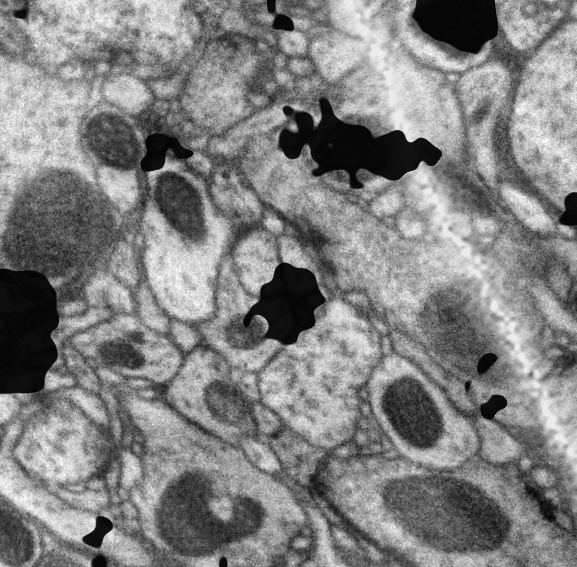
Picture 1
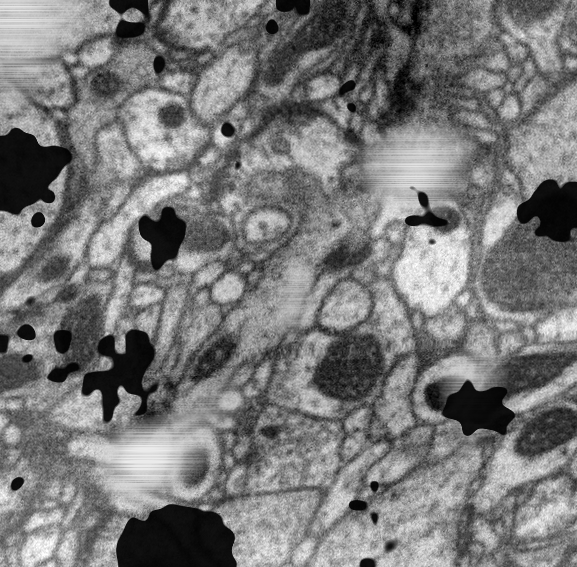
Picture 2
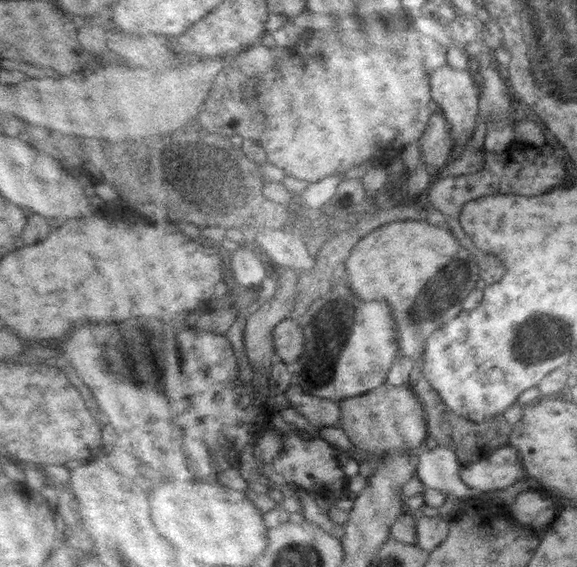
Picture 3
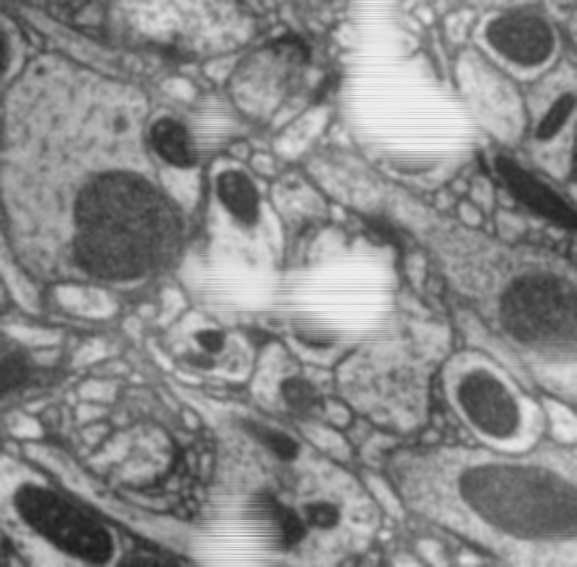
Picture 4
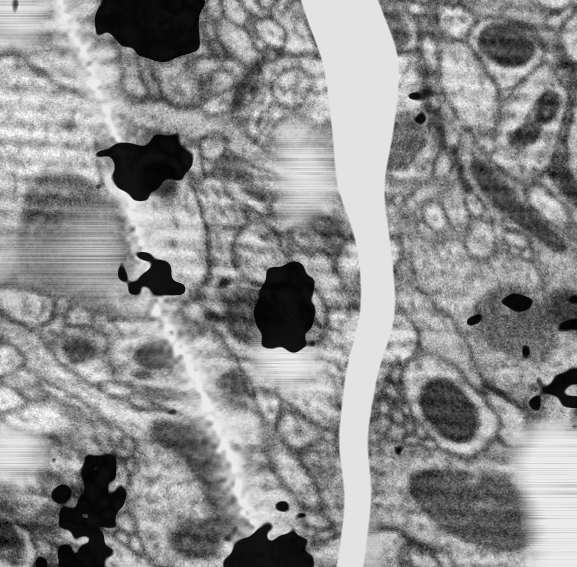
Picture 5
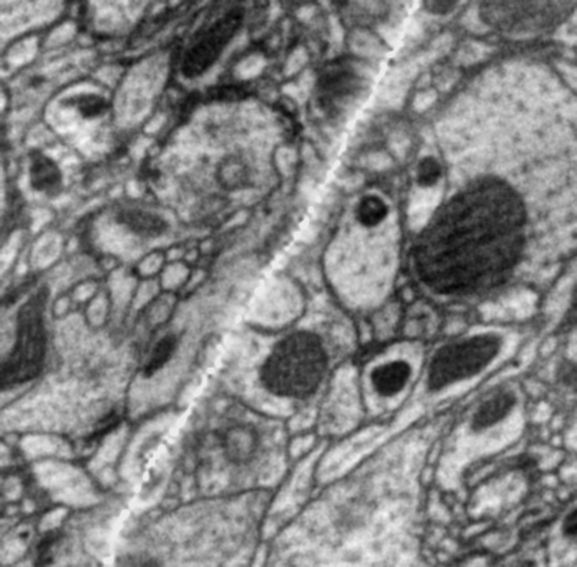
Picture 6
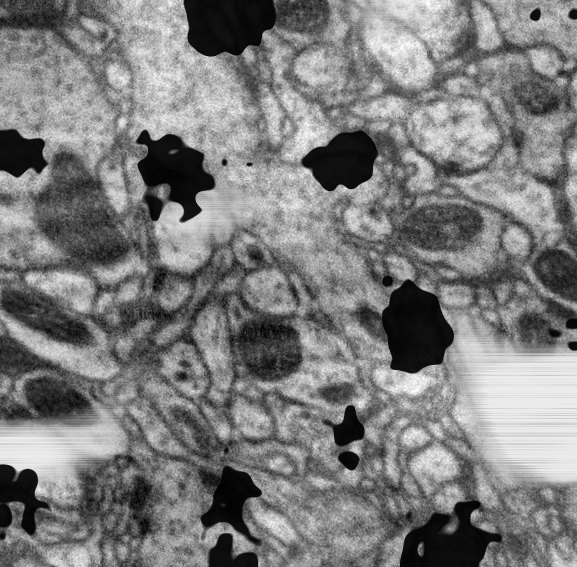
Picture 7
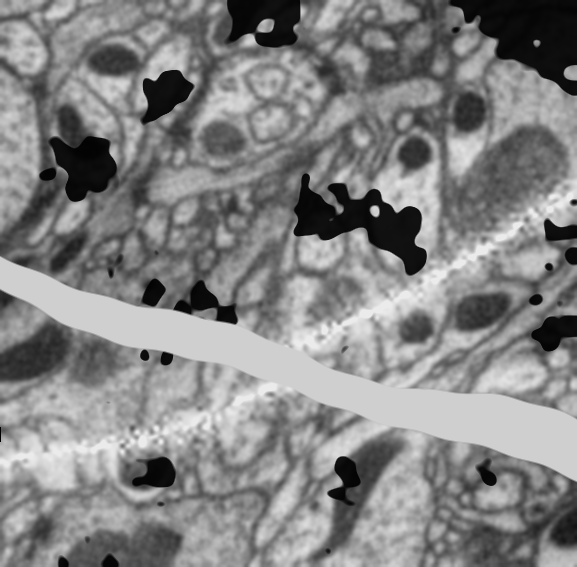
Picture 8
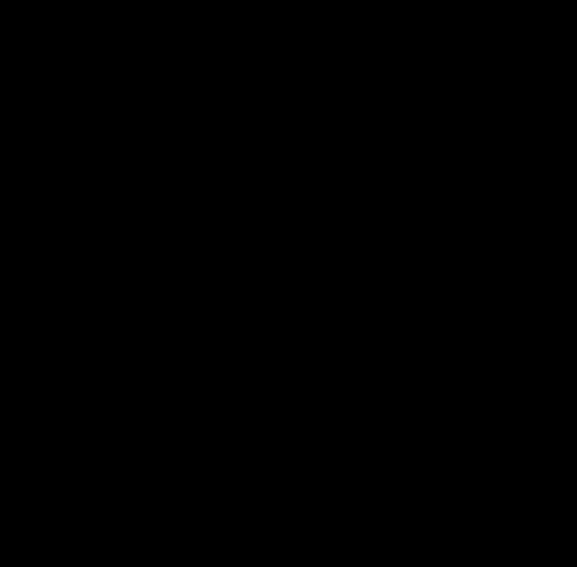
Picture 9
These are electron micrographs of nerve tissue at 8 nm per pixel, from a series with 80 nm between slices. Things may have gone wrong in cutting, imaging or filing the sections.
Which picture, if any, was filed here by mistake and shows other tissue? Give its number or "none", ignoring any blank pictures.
3

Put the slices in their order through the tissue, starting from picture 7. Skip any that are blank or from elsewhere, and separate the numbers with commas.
7, 2, 6, 8, 5, 4, 1

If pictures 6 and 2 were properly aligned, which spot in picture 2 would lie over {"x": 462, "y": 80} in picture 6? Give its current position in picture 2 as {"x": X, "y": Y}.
{"x": 543, "y": 101}

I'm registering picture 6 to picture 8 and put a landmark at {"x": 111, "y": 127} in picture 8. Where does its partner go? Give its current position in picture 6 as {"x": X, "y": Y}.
{"x": 75, "y": 170}

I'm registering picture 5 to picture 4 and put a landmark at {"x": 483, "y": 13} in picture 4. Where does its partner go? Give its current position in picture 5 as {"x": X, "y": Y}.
{"x": 477, "y": 16}

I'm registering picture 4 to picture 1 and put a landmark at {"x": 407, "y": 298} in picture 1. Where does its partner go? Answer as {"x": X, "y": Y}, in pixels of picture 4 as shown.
{"x": 477, "y": 288}

